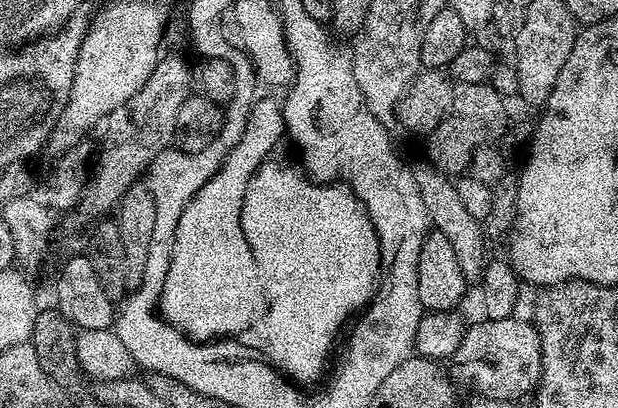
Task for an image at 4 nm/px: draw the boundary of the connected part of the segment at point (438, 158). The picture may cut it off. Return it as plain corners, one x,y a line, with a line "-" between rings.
490,83
463,85
456,92
455,105
431,133
426,134
430,168
439,175
463,175
470,170
473,155
484,145
498,142
507,132
508,106
505,97

